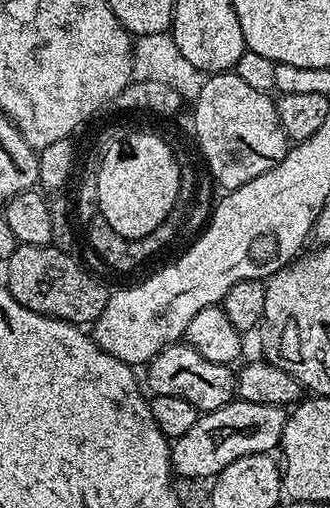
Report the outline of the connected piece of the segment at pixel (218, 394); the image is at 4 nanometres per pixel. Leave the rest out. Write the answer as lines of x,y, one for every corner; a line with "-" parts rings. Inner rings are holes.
178,342
168,346
149,361
150,393
171,398
183,398
183,402
191,402
198,413
214,412
227,406
237,396
237,378
234,369
228,364
207,362
203,354
199,354
189,344

